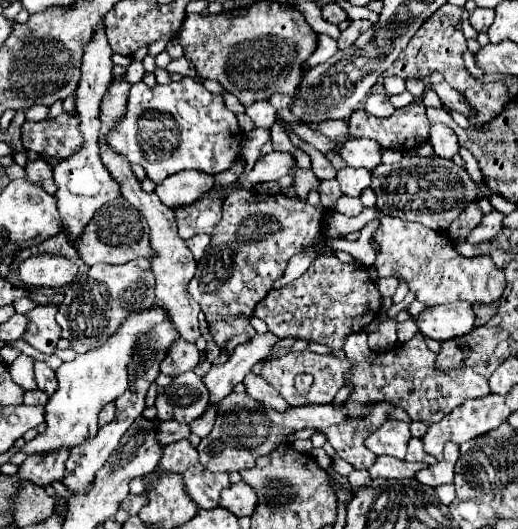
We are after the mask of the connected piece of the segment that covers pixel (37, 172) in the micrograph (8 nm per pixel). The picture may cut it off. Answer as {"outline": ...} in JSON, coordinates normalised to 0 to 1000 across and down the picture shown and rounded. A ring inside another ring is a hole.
{"outline":[[[83,301],[52,304],[48,327],[52,327],[52,342],[56,342],[56,346],[79,346],[79,342],[87,342],[87,338],[98,338],[98,316],[95,316],[95,308],[83,304]]]}

